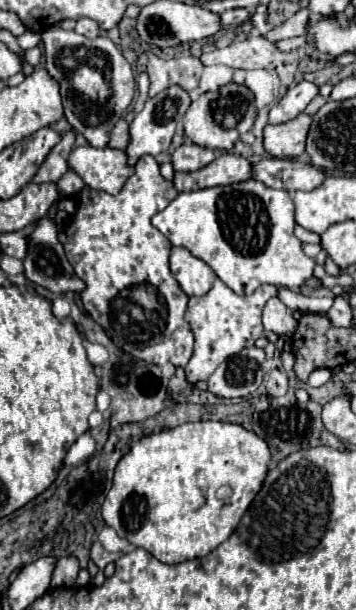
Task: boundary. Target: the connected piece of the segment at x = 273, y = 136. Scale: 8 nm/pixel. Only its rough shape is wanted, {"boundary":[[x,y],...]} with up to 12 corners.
{"boundary":[[310,116],[264,128],[274,158],[304,154]]}

